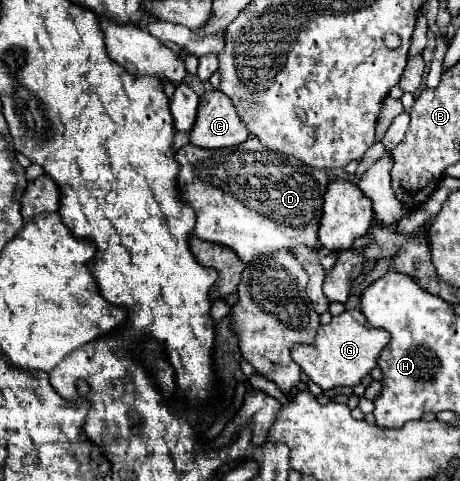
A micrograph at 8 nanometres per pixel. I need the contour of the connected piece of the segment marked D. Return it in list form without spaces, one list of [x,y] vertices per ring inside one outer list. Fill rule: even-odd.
[[[256,137],[226,149],[202,149],[196,145],[184,145],[180,151],[176,151],[176,159],[180,163],[178,183],[184,189],[184,199],[192,203],[196,211],[194,233],[200,239],[224,243],[226,247],[234,249],[244,263],[252,263],[262,255],[270,257],[280,249],[294,251],[294,247],[300,243],[310,249],[320,245],[318,227],[322,217],[322,197],[328,185],[328,171],[308,167],[296,157],[272,151]]]

